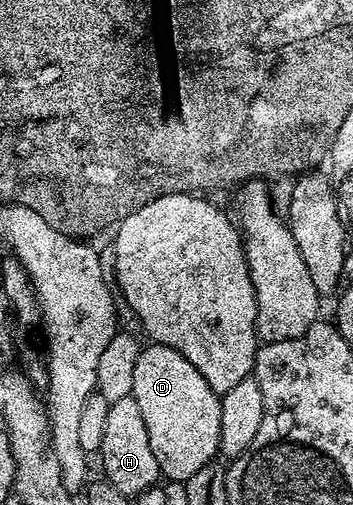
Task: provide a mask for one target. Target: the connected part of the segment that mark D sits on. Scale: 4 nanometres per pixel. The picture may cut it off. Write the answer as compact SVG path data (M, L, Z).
M149 342L141 346L140 356L134 365L134 385L131 397L138 401L138 409L142 413L142 421L146 424L146 437L150 437L150 449L154 449L154 457L160 466L161 476L168 481L183 481L194 477L202 465L213 462L220 449L222 433L222 409L220 395L210 385L206 385L206 377L182 357L174 349L161 343Z

